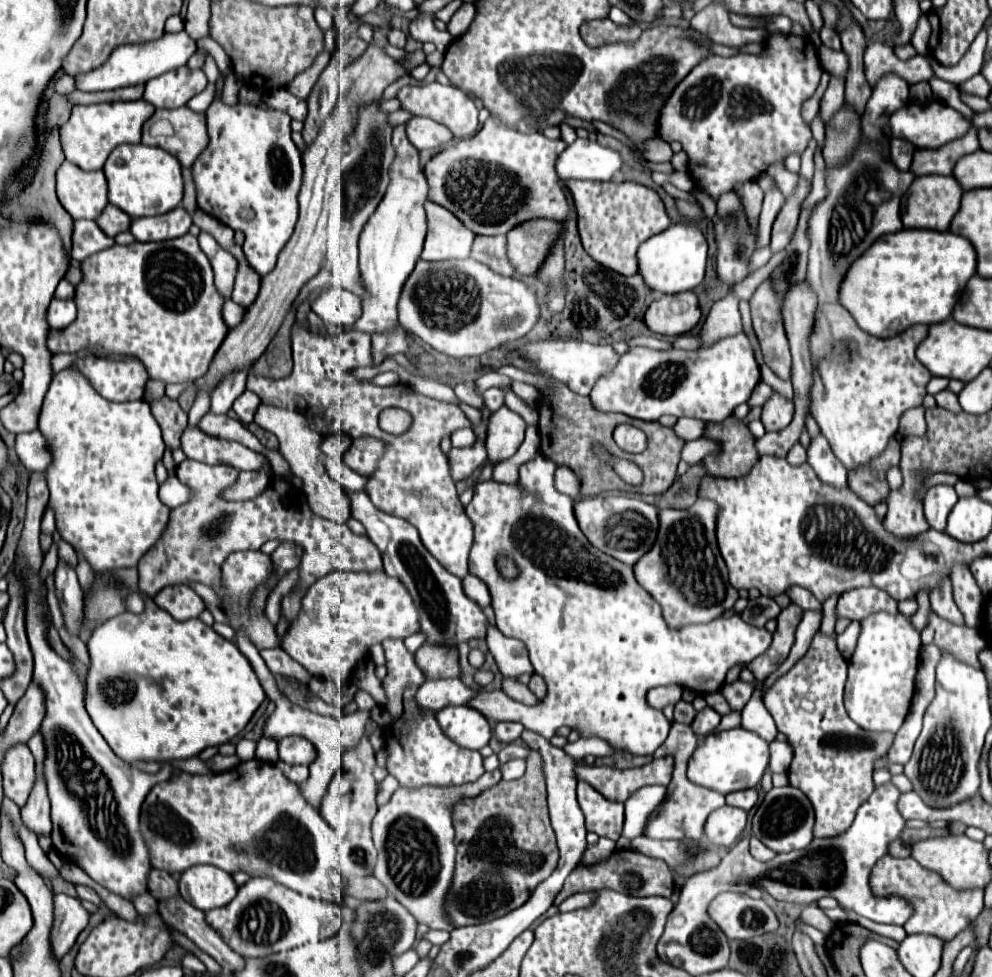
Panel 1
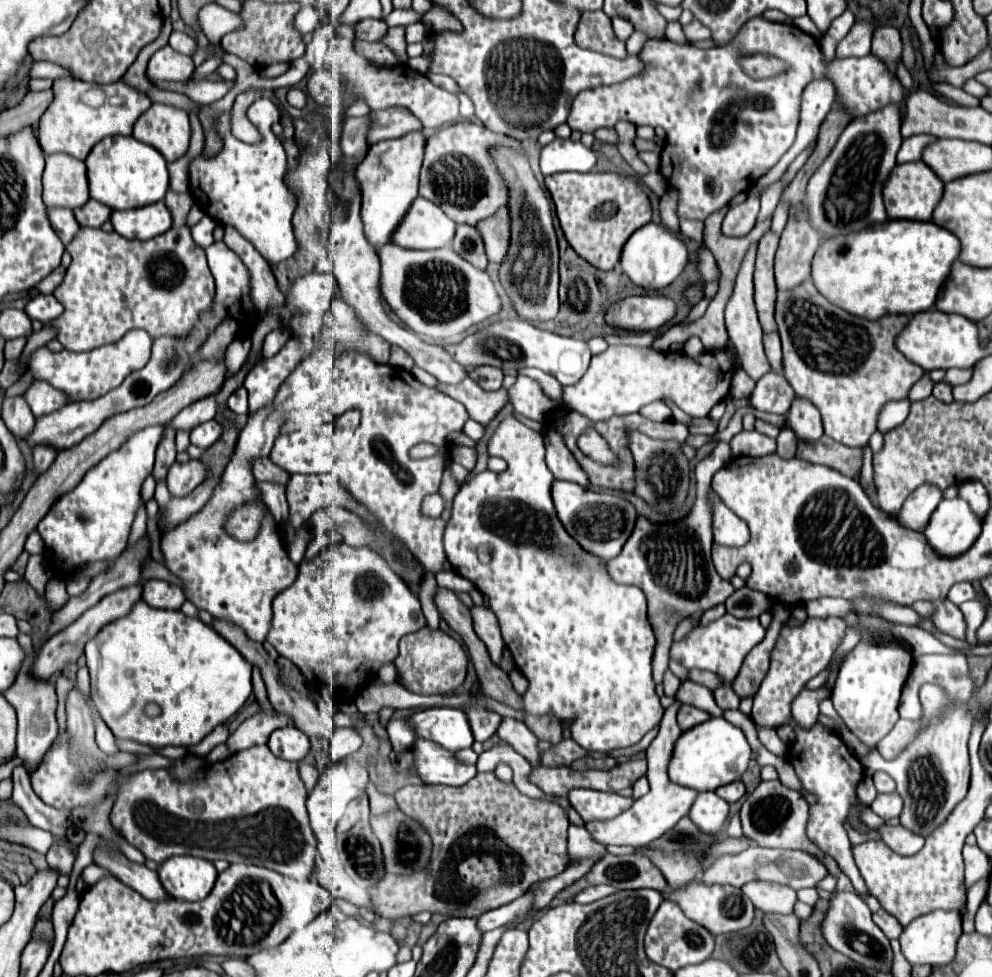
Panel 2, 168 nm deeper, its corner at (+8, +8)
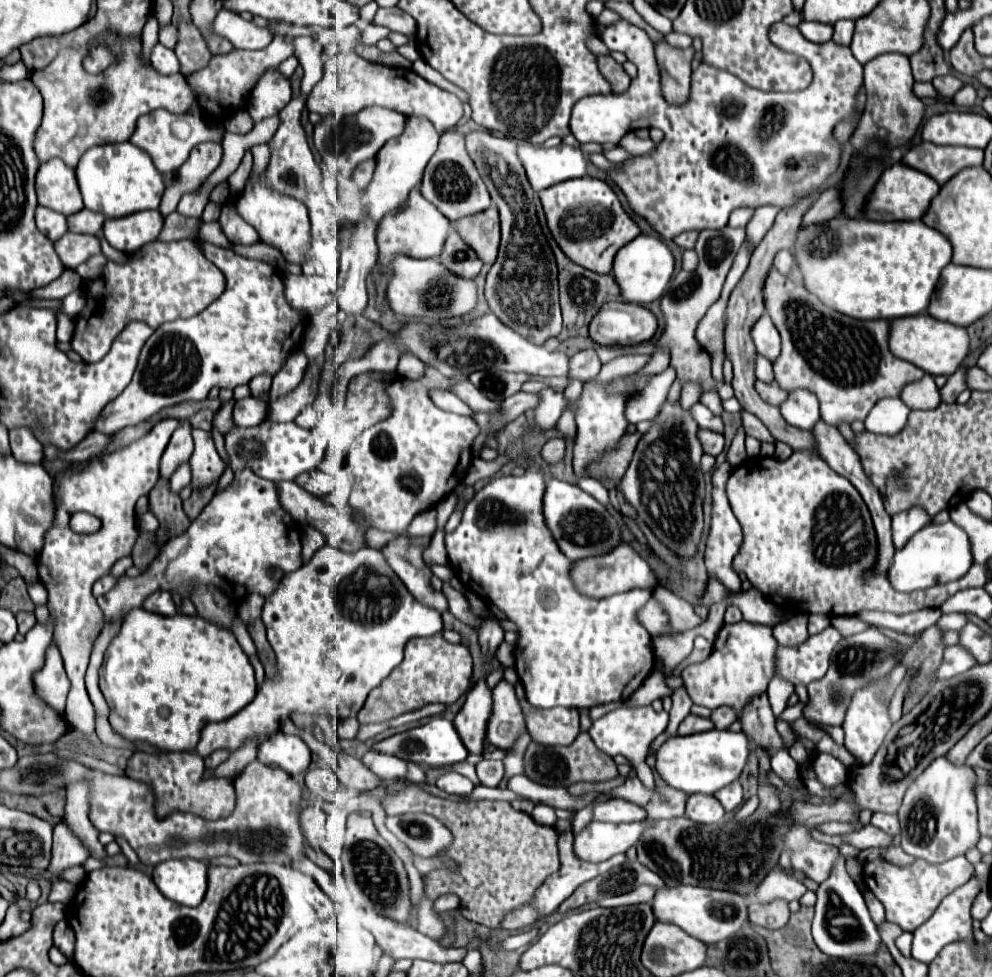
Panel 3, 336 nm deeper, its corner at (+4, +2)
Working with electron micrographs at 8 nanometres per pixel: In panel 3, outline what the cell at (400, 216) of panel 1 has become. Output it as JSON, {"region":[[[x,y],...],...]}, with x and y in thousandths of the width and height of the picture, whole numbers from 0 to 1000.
{"region":[[[410,120],[408,124],[408,132],[402,140],[392,142],[384,155],[380,157],[380,171],[378,171],[378,179],[374,183],[374,187],[368,191],[366,195],[366,206],[370,210],[372,220],[382,228],[384,222],[390,216],[396,216],[398,212],[402,212],[412,195],[416,191],[422,191],[424,181],[426,181],[426,173],[432,167],[432,163],[436,161],[436,157],[441,155],[441,144],[443,144],[443,136],[439,134],[439,130],[432,126],[432,122],[426,120]]]}

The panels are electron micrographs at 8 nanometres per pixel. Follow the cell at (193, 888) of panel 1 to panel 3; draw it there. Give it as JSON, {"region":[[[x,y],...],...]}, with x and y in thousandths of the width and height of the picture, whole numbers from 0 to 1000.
{"region":[[[168,879],[154,889],[154,902],[168,920],[199,928],[209,912],[209,885],[197,879]]]}

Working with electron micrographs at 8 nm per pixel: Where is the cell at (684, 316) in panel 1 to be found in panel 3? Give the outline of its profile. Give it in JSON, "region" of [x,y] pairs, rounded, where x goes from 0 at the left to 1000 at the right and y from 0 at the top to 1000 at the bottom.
{"region":[[[610,310],[594,331],[594,345],[604,353],[642,353],[662,339],[656,318],[640,310]]]}

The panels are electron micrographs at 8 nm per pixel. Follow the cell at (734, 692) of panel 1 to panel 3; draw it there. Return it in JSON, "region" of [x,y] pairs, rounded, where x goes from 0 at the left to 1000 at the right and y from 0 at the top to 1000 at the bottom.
{"region":[[[725,724],[717,728],[717,738],[721,740],[721,746],[733,746],[741,738],[741,728],[737,724]]]}

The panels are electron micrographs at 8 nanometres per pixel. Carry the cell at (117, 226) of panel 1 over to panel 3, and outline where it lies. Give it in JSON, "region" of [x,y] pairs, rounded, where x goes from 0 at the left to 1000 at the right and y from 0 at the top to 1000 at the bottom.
{"region":[[[84,214],[84,216],[74,218],[74,220],[68,222],[68,234],[72,238],[92,238],[92,241],[96,241],[96,238],[102,236],[104,226],[106,226],[104,220]]]}

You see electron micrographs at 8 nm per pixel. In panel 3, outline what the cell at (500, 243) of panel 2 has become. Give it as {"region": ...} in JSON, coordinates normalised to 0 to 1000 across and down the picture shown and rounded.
{"region":[[[499,210],[485,218],[455,226],[455,232],[483,261],[487,269],[499,269],[503,255],[503,218]]]}

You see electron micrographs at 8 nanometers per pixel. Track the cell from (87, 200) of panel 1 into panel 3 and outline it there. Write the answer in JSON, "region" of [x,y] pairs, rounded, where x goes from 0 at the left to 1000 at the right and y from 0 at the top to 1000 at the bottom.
{"region":[[[51,163],[39,169],[35,195],[39,210],[49,212],[57,218],[74,220],[76,216],[84,214],[76,175],[70,173],[61,163]]]}

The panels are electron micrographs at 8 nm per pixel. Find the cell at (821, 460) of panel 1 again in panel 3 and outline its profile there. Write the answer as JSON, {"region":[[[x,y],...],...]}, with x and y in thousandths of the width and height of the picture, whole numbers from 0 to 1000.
{"region":[[[814,398],[797,400],[785,419],[793,433],[797,433],[805,439],[814,439],[814,441],[818,441],[822,431],[828,429],[826,412],[824,412],[822,404]]]}

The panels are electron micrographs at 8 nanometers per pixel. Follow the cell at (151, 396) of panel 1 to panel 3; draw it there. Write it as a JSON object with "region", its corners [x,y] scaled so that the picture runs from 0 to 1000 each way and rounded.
{"region":[[[197,236],[193,247],[201,253],[201,257],[209,265],[215,265],[215,269],[225,277],[225,281],[229,286],[229,294],[227,294],[225,302],[221,306],[217,306],[209,316],[199,320],[197,324],[176,327],[176,329],[164,331],[160,337],[156,337],[156,341],[148,347],[148,351],[142,357],[134,390],[116,410],[112,410],[104,419],[104,423],[100,425],[100,429],[96,433],[96,441],[116,443],[116,441],[122,441],[124,437],[144,433],[144,431],[160,425],[164,419],[174,417],[176,412],[207,410],[215,396],[237,398],[241,394],[249,394],[259,384],[275,386],[279,380],[283,380],[283,376],[287,374],[293,359],[303,353],[303,345],[305,345],[311,320],[295,316],[289,310],[287,300],[285,300],[287,298],[285,286],[275,271],[261,267],[261,265],[243,263],[233,255],[203,247],[201,236]]]}

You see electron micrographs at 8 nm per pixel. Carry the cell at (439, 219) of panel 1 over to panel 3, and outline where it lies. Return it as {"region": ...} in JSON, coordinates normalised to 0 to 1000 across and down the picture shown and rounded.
{"region":[[[414,193],[410,206],[398,216],[390,218],[382,226],[382,265],[380,269],[392,271],[398,261],[410,261],[414,265],[443,263],[443,257],[447,257],[447,245],[451,243],[453,236],[455,236],[453,224],[447,222],[443,214],[439,214],[439,210],[426,204],[422,193]]]}

